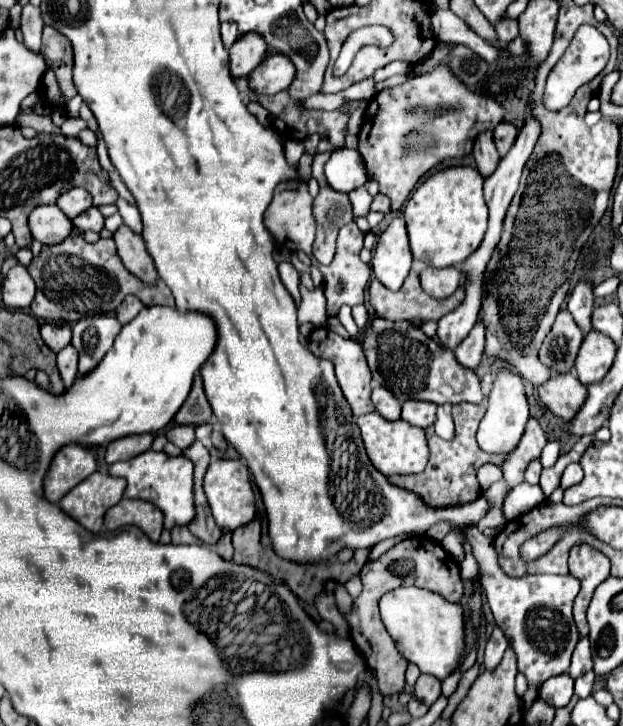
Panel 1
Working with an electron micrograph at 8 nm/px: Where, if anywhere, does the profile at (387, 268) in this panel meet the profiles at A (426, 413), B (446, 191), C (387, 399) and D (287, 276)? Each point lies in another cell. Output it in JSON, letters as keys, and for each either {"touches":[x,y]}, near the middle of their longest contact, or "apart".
{"A":"apart","B":{"touches":[407,237]},"C":"apart","D":"apart"}

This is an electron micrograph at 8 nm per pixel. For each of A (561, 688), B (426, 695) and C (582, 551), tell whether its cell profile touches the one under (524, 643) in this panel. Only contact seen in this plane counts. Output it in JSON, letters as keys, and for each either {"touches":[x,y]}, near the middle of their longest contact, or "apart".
{"A":{"touches":[548,679]},"B":"apart","C":{"touches":[573,603]}}

